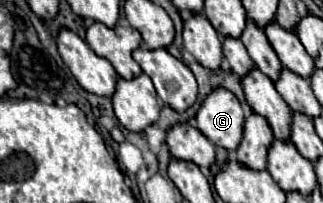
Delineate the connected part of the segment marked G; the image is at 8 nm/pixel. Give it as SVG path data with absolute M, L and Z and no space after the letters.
M217 86L197 112L197 128L217 146L235 150L241 142L245 114L239 100L227 88Z

